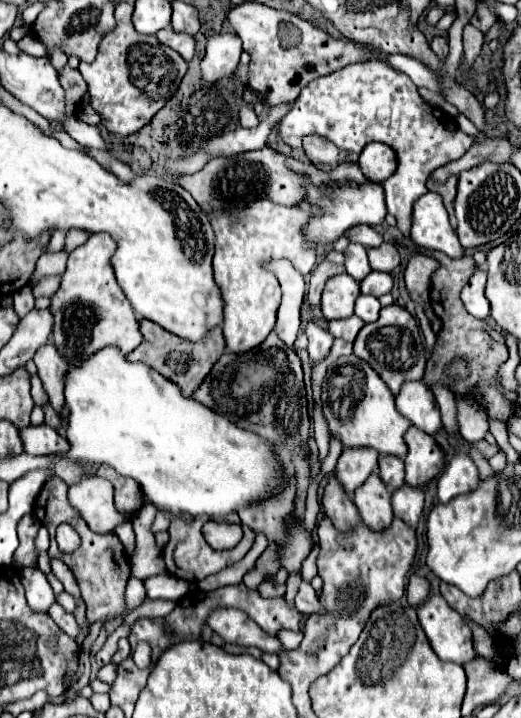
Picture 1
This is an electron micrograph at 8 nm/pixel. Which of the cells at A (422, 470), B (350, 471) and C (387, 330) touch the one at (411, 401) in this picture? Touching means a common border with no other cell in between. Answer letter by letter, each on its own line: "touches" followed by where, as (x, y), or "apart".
A: touches (423, 431)
B: apart
C: touches (407, 382)

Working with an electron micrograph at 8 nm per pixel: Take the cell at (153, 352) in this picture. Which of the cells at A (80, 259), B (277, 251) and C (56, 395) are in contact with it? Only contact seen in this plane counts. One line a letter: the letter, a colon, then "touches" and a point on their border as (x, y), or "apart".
A: touches (141, 337)
B: touches (223, 338)
C: apart

